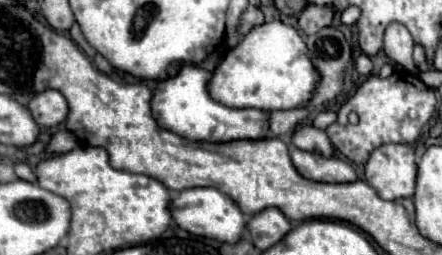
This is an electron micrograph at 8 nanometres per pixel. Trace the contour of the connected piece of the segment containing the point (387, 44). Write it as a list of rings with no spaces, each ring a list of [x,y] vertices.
[[[393,22],[391,26],[387,26],[385,42],[383,42],[385,54],[395,64],[401,64],[405,70],[419,74],[419,70],[417,70],[417,66],[413,62],[413,46],[415,46],[415,42],[413,42],[409,30],[403,24]]]

